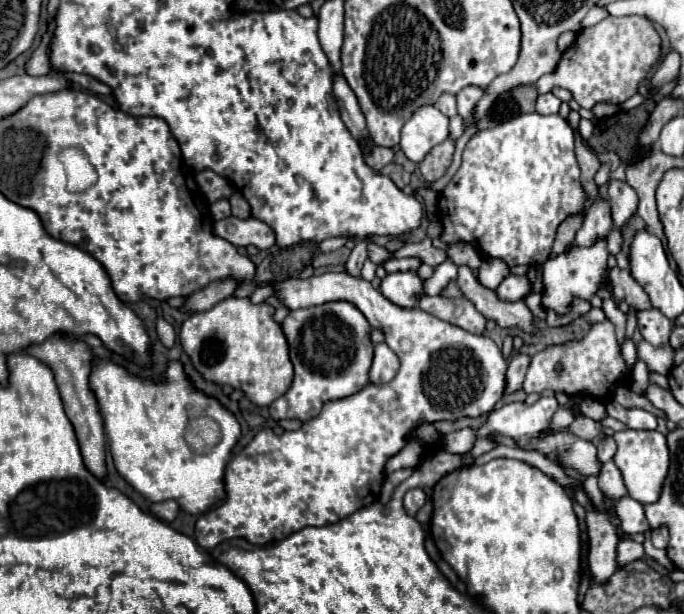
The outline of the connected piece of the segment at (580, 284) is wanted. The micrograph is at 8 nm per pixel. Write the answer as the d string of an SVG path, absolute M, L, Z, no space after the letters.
M598 241L592 247L572 247L568 253L560 253L554 259L544 263L544 291L542 291L542 305L546 309L554 309L556 313L566 313L570 309L572 297L590 299L598 289L602 289L602 275L608 271L606 241Z

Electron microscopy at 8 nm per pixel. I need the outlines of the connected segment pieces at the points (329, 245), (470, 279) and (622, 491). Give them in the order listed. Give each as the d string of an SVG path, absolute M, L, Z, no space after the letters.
M330 237L330 239L324 239L324 241L318 245L318 249L320 249L320 253L330 253L330 251L336 251L336 249L340 249L342 245L346 245L348 239L354 239L354 237Z
M458 267L458 285L460 285L464 297L468 297L486 319L494 319L500 327L516 325L524 331L534 329L532 313L524 301L504 301L504 299L496 297L494 291L490 291L478 283L478 279L472 275L470 267Z
M608 461L602 465L602 471L598 475L598 487L610 499L622 499L628 495L626 485L622 481L622 473L614 461Z

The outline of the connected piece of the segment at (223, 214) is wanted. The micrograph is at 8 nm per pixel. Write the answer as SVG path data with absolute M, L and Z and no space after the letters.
M220 199L210 207L210 211L214 219L226 219L230 215L230 203L226 199Z

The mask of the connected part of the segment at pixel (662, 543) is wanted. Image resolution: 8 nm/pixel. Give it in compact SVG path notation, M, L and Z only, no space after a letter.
M658 527L658 529L652 529L652 545L656 547L656 549L666 549L666 545L668 545L668 527Z

